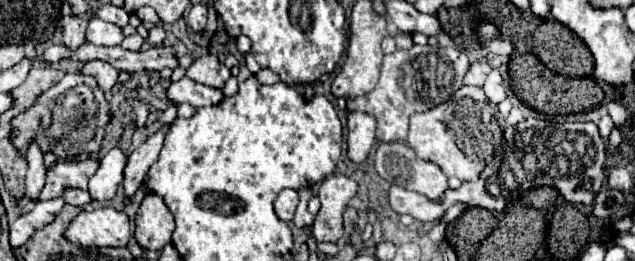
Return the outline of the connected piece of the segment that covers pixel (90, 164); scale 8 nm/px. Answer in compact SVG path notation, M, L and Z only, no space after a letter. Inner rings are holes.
M87 158L87 160L57 160L47 170L47 182L41 190L41 200L51 200L57 196L63 196L65 188L81 188L87 190L89 178L97 172L99 160Z

